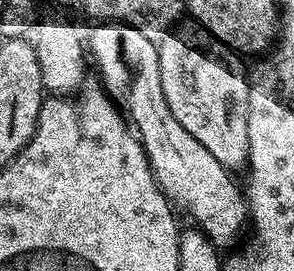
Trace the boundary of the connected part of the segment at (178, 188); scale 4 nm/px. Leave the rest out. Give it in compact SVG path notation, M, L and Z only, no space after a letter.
M118 22L107 24L96 24L86 38L86 46L96 57L96 66L100 69L100 78L103 89L109 98L120 107L126 115L129 123L134 127L134 133L144 146L148 157L148 163L156 182L160 186L168 201L172 203L177 211L185 210L192 217L191 225L202 231L208 239L218 248L232 246L240 233L245 233L248 217L248 201L244 196L241 187L231 178L229 167L218 164L214 155L210 153L203 144L198 144L178 120L174 120L174 112L166 104L166 92L162 92L162 71L158 69L159 45L153 39L142 36L138 28L121 26Z

